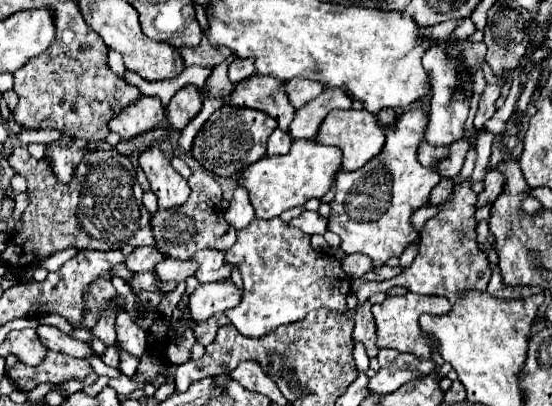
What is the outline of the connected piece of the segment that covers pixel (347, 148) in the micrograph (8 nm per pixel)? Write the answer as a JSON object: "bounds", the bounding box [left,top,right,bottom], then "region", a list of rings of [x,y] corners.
{"bounds":[315,109,385,171],"region":[[[333,109],[325,121],[321,123],[317,135],[315,135],[315,141],[319,143],[325,143],[325,145],[333,145],[333,147],[339,147],[341,151],[341,169],[345,171],[357,171],[359,167],[363,167],[371,157],[375,157],[383,143],[385,143],[385,135],[383,135],[383,129],[377,125],[377,119],[373,113],[369,111],[355,111],[355,109],[349,109],[349,111],[343,111],[343,109]]]}

